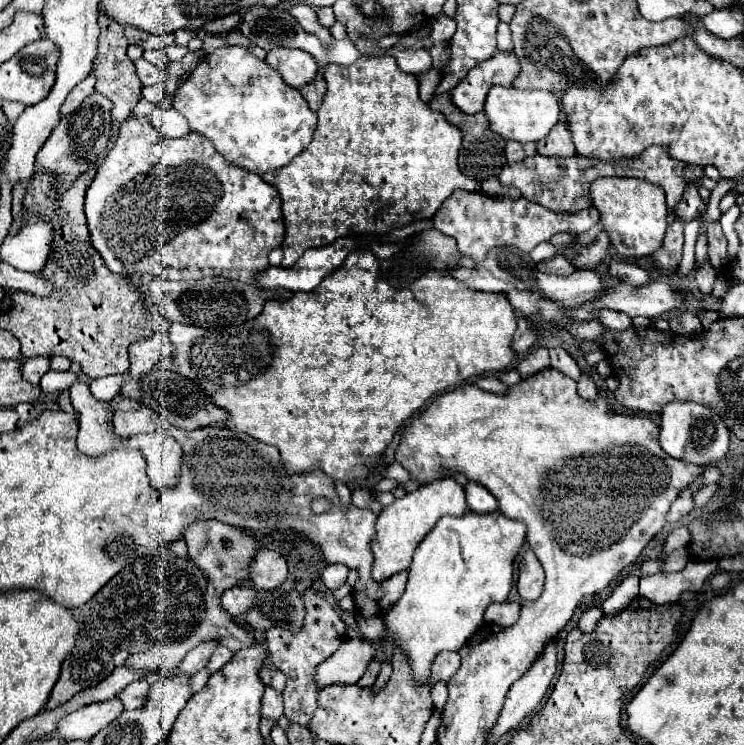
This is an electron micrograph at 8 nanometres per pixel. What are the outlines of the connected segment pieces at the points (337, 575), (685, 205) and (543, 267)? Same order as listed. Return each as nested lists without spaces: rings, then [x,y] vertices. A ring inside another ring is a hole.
[[[327,565],[321,573],[321,581],[325,583],[327,589],[335,591],[347,583],[347,573],[349,573],[349,569],[345,565]]]
[[[689,183],[683,193],[683,199],[673,207],[675,219],[683,221],[683,223],[689,223],[689,221],[703,223],[705,213],[707,213],[707,203],[699,197],[695,183]]]
[[[561,255],[537,263],[537,269],[541,273],[551,273],[551,275],[569,275],[569,273],[575,271],[575,267],[569,265],[569,261],[565,257],[561,257]]]

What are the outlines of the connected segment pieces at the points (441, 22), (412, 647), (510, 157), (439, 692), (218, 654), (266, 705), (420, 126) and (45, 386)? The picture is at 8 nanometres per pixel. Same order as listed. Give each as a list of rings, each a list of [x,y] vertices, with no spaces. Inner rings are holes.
[[[439,13],[431,25],[431,37],[435,43],[443,43],[443,41],[449,41],[455,33],[457,25],[455,25],[455,19],[449,19],[445,17],[443,13]]]
[[[465,513],[463,517],[441,517],[431,533],[415,549],[413,563],[409,567],[407,587],[399,601],[391,605],[383,615],[385,637],[377,645],[379,651],[399,649],[409,661],[415,685],[425,685],[431,679],[433,659],[441,651],[458,652],[465,641],[483,625],[485,609],[491,603],[505,603],[513,585],[513,559],[525,541],[525,525],[507,519],[501,513]]]
[[[507,141],[505,155],[507,161],[523,161],[525,157],[533,157],[537,153],[535,145],[521,145],[519,141]]]
[[[439,682],[435,684],[431,688],[430,693],[434,707],[436,709],[442,710],[448,698],[448,690],[446,683]]]
[[[217,645],[217,649],[213,651],[213,657],[209,659],[209,663],[207,663],[207,669],[211,671],[211,673],[215,673],[215,671],[219,671],[229,659],[231,659],[231,651],[227,649],[227,647],[223,647],[223,645]]]
[[[267,687],[263,705],[261,705],[261,719],[269,719],[269,721],[277,723],[279,717],[283,717],[283,699],[279,693],[275,693],[275,689]]]
[[[361,57],[351,67],[325,65],[323,77],[327,81],[327,93],[317,111],[319,123],[313,141],[289,165],[263,175],[267,183],[277,187],[283,199],[281,209],[287,233],[281,267],[293,267],[307,249],[329,245],[337,237],[361,233],[379,235],[415,219],[429,219],[455,189],[479,189],[479,183],[461,175],[457,165],[461,131],[419,99],[417,77],[403,73],[393,57]],[[387,213],[391,215],[391,221],[383,219]]]
[[[47,371],[43,377],[41,377],[41,391],[43,393],[57,393],[57,391],[63,391],[63,389],[69,389],[73,383],[77,381],[77,375],[71,373],[71,371]]]

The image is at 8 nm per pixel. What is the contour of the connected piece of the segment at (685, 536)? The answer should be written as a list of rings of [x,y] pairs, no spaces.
[[[675,527],[675,529],[667,535],[667,541],[663,543],[661,551],[663,551],[663,553],[677,551],[677,549],[681,549],[681,547],[687,547],[689,541],[691,541],[689,529],[687,529],[687,527]]]

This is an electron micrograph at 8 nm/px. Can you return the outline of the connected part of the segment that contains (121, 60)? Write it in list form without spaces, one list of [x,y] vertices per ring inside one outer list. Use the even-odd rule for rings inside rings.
[[[99,11],[99,25],[101,25],[101,35],[99,35],[99,53],[95,59],[95,75],[97,75],[97,85],[95,91],[105,95],[111,103],[113,103],[113,119],[115,121],[125,121],[133,107],[137,105],[137,101],[141,99],[141,81],[137,77],[135,66],[129,57],[125,55],[127,51],[127,37],[123,33],[121,23],[113,21],[111,17],[107,17],[103,11]],[[127,87],[127,89],[125,89]],[[129,87],[137,87],[137,89],[129,89]]]

